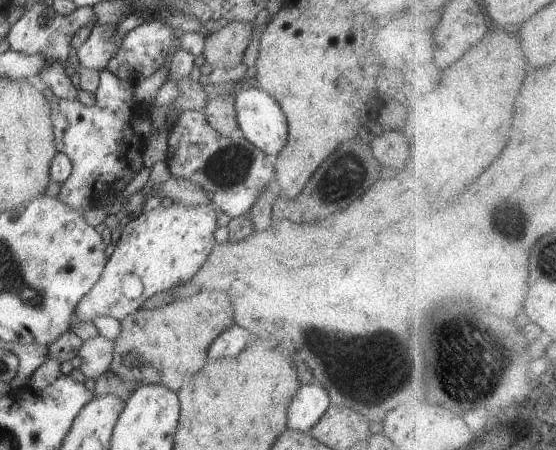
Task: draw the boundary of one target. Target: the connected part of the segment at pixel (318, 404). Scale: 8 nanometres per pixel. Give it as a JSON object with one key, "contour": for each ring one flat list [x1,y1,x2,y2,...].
{"contour":[[302,385,288,407,288,430,308,433,330,407,330,395,322,385]]}

